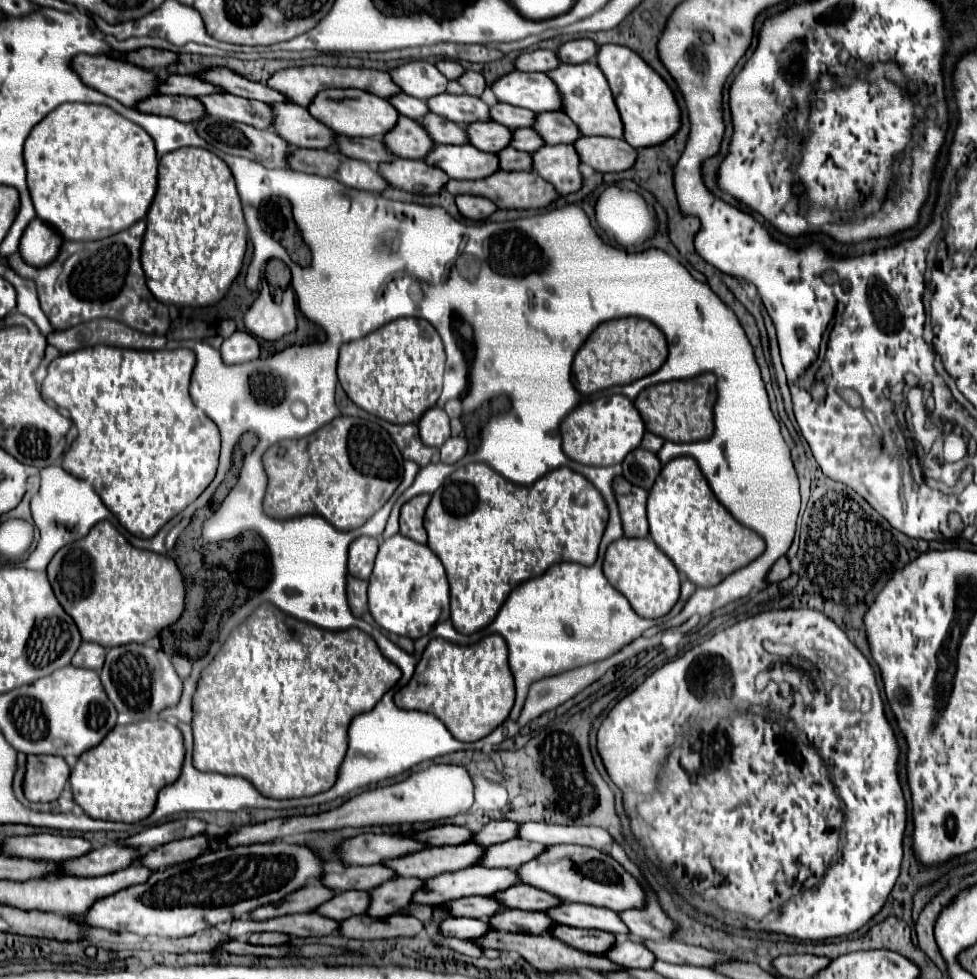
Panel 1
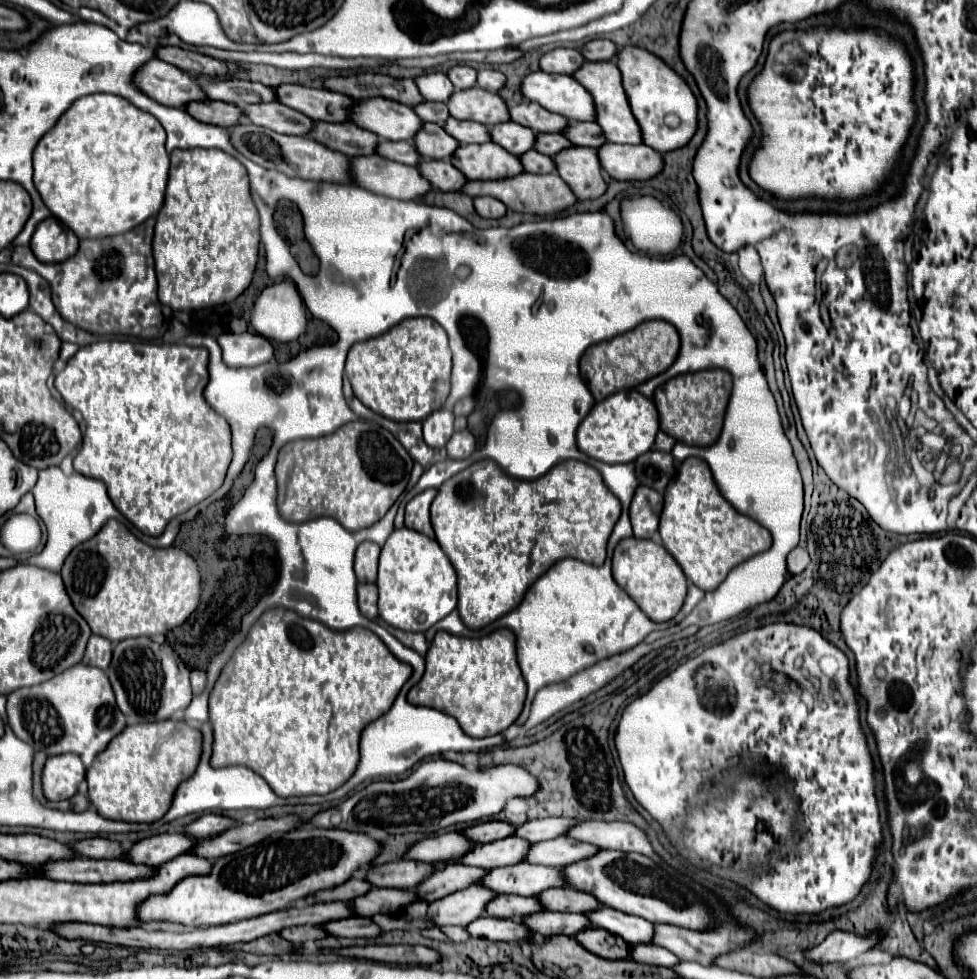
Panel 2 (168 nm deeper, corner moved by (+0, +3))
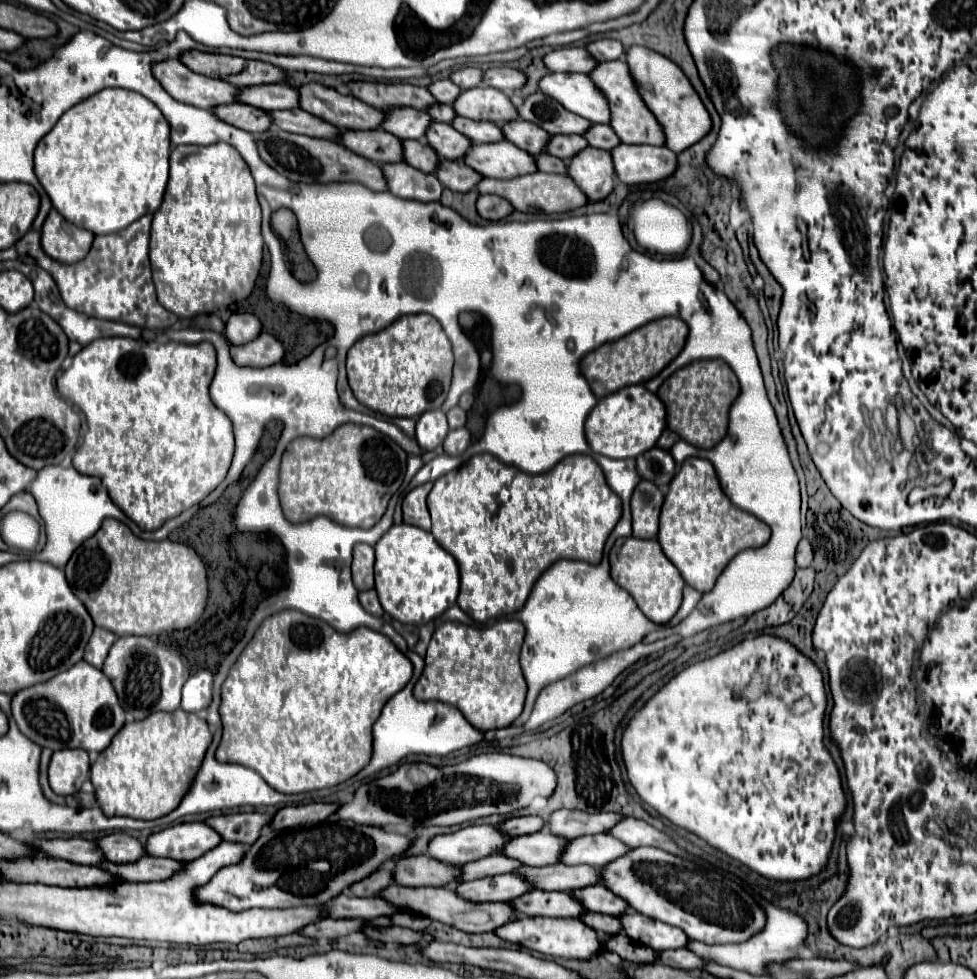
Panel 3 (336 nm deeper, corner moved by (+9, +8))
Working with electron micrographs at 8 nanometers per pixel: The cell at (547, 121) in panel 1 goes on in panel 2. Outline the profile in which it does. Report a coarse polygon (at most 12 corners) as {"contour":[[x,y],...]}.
{"contour":[[576,122],[566,138],[576,146],[600,148],[608,140],[596,122]]}

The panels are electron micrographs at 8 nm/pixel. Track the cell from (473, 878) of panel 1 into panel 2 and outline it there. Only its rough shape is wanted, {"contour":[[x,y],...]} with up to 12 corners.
{"contour":[[520,862],[482,880],[498,894],[566,888],[562,870]]}

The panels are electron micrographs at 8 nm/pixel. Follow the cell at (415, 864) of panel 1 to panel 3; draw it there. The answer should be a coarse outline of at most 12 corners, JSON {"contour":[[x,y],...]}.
{"contour":[[545,831],[509,839],[499,855],[533,867],[559,863],[567,839]]}

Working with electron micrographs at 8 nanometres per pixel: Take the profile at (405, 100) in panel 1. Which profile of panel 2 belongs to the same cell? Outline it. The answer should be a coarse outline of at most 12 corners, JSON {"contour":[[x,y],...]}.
{"contour":[[442,102],[414,106],[424,122],[446,124],[448,106]]}

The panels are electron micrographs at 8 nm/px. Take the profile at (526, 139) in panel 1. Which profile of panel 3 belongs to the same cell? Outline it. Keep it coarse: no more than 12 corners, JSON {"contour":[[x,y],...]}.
{"contour":[[551,135],[545,153],[569,161],[587,147],[583,135]]}

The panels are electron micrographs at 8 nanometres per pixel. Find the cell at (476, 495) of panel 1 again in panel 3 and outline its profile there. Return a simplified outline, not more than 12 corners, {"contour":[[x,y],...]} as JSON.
{"contour":[[477,455],[433,483],[457,605],[517,613],[621,517],[589,455],[541,475]]}

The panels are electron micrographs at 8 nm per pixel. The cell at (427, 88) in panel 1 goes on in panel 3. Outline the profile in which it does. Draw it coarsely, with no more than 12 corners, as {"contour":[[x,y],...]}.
{"contour":[[449,81],[431,83],[429,93],[437,103],[453,103],[461,89]]}

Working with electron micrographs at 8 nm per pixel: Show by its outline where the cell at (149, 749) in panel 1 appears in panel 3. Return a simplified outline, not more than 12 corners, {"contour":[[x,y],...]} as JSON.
{"contour":[[183,709],[125,723],[91,763],[109,817],[159,819],[209,743]]}

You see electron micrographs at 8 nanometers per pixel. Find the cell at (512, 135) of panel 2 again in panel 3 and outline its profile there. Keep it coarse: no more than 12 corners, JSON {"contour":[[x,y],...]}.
{"contour":[[529,121],[501,127],[507,141],[531,155],[541,153],[547,133]]}

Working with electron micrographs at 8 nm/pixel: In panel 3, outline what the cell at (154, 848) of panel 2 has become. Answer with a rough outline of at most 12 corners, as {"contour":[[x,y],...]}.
{"contour":[[205,823],[149,835],[153,857],[193,861],[221,837]]}

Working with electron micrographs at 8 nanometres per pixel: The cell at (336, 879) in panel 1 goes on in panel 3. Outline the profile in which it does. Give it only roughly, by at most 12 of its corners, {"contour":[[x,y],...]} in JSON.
{"contour":[[427,855],[401,857],[393,881],[405,887],[451,885],[459,867]]}

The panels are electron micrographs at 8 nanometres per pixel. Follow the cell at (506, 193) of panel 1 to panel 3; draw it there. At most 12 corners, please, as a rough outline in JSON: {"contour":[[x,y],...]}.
{"contour":[[569,175],[483,179],[523,213],[565,213],[587,203]]}

